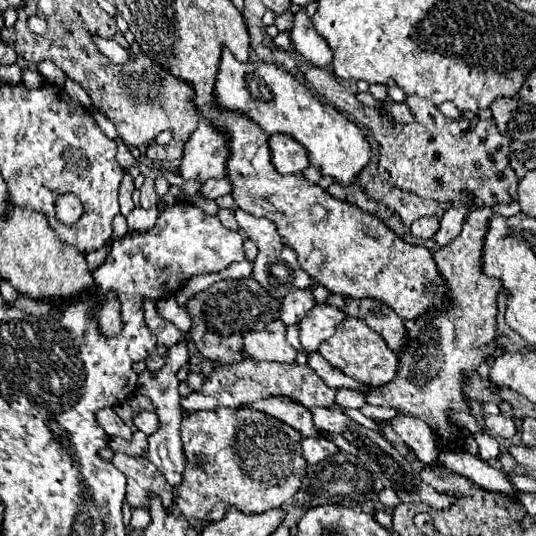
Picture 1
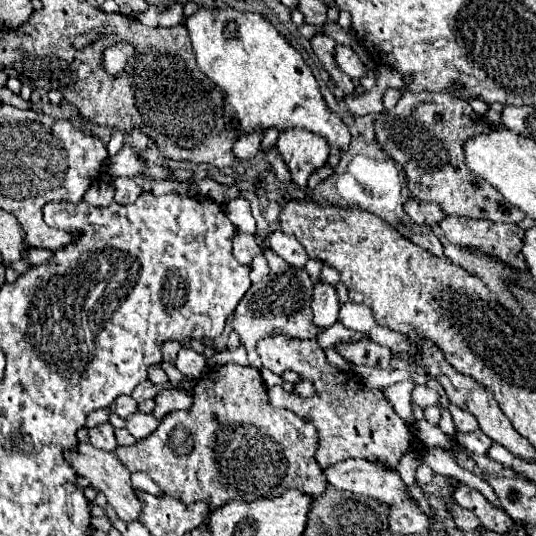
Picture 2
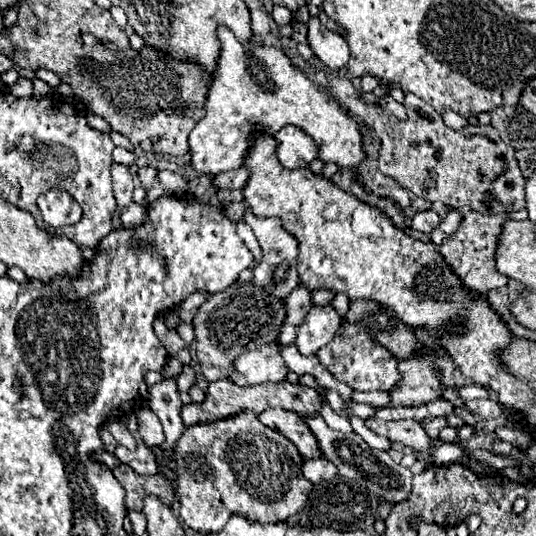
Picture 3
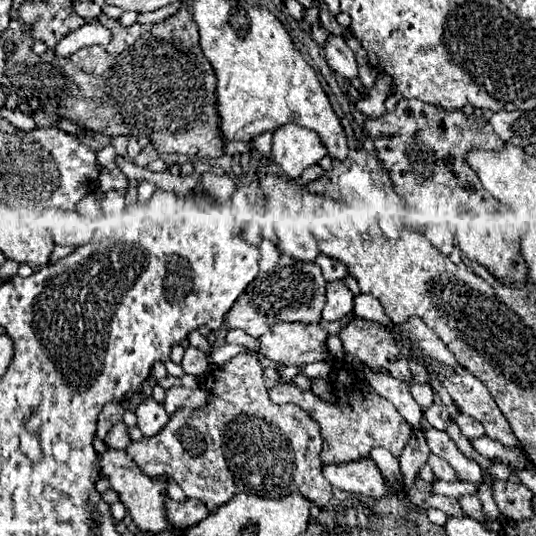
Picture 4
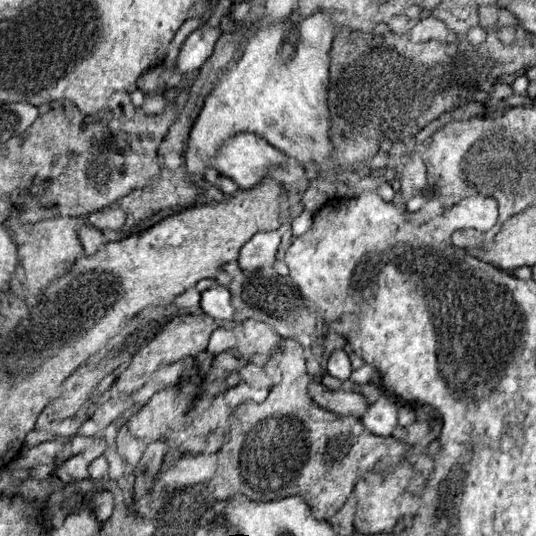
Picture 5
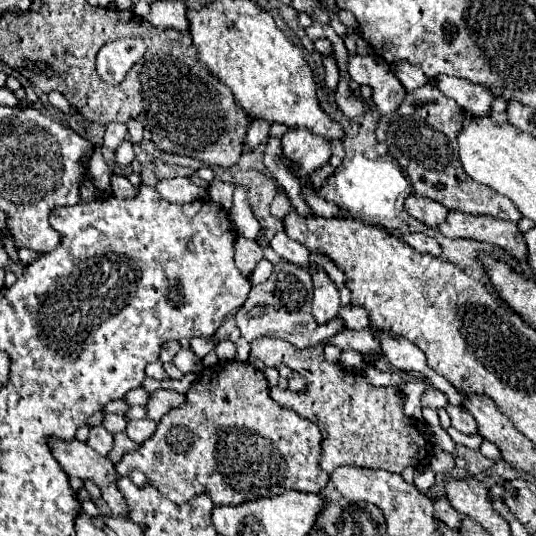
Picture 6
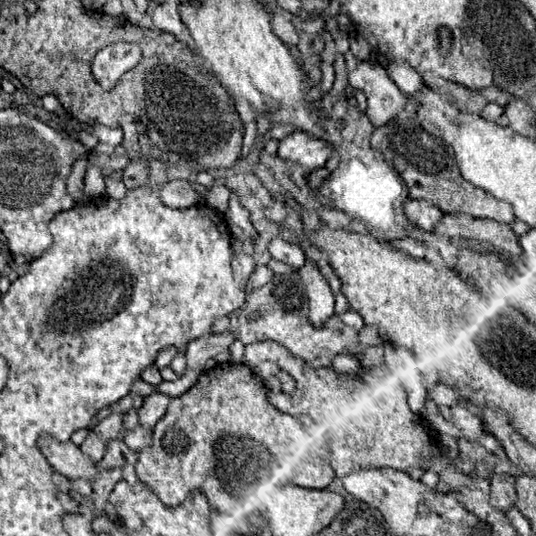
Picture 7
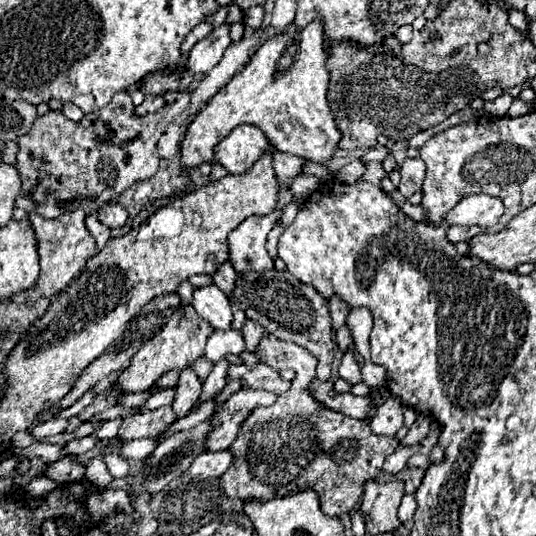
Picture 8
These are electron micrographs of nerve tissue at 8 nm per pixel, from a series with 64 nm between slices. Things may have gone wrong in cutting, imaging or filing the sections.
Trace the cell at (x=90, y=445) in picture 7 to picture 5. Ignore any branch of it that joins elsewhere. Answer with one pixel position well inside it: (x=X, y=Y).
(x=416, y=432)

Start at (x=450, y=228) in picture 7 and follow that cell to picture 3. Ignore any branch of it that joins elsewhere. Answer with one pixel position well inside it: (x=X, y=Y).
(x=471, y=249)

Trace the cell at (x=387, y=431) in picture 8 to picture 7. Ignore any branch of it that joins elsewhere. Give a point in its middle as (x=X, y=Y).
(x=139, y=441)

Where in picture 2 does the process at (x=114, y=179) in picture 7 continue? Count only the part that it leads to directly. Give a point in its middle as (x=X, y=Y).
(x=126, y=191)

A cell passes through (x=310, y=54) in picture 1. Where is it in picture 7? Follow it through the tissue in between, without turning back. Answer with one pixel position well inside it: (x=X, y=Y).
(x=385, y=101)

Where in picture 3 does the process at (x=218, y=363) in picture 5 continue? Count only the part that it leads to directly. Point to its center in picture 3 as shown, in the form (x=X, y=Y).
(x=337, y=422)

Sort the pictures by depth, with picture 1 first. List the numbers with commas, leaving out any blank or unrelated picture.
1, 3, 8, 5, 4, 2, 6, 7

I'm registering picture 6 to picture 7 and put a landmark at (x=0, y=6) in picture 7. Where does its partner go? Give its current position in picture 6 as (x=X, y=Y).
(x=5, y=2)

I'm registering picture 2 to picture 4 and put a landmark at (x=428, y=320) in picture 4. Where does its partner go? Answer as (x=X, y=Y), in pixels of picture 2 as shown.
(x=420, y=322)

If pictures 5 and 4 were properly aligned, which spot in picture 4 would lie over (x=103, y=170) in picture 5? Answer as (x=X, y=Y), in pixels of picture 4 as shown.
(x=419, y=170)

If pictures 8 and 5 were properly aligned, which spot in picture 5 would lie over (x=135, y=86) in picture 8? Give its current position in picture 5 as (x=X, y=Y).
(x=135, y=85)

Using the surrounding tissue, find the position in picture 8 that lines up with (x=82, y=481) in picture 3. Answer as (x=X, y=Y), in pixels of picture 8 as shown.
(x=451, y=484)

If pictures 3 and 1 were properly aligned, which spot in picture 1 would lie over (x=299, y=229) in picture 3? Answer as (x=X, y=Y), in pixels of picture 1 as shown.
(x=299, y=235)

